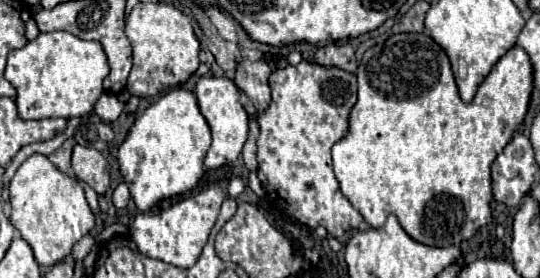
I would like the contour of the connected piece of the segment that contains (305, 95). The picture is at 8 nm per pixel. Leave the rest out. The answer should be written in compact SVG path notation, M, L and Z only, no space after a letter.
M300 61L294 67L288 65L286 69L274 71L268 83L272 101L262 113L254 109L244 93L240 95L240 103L260 127L256 157L258 179L264 185L266 197L274 207L310 229L324 227L334 237L360 229L364 217L342 195L332 171L330 155L332 145L346 137L348 131L348 117L356 105L356 75L338 67Z

